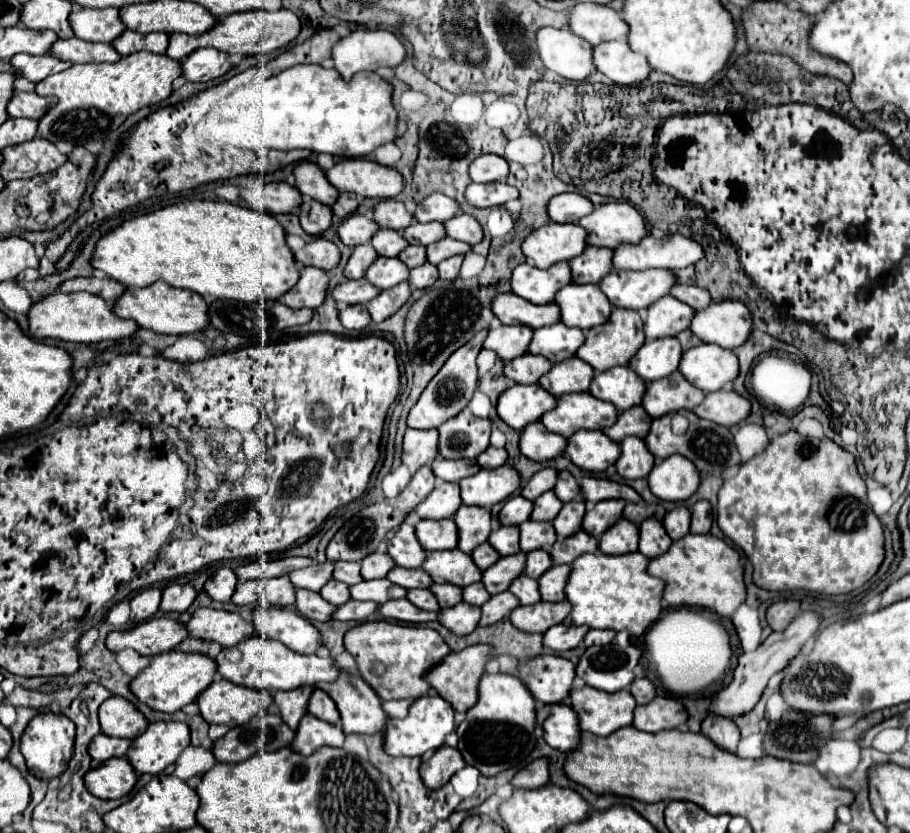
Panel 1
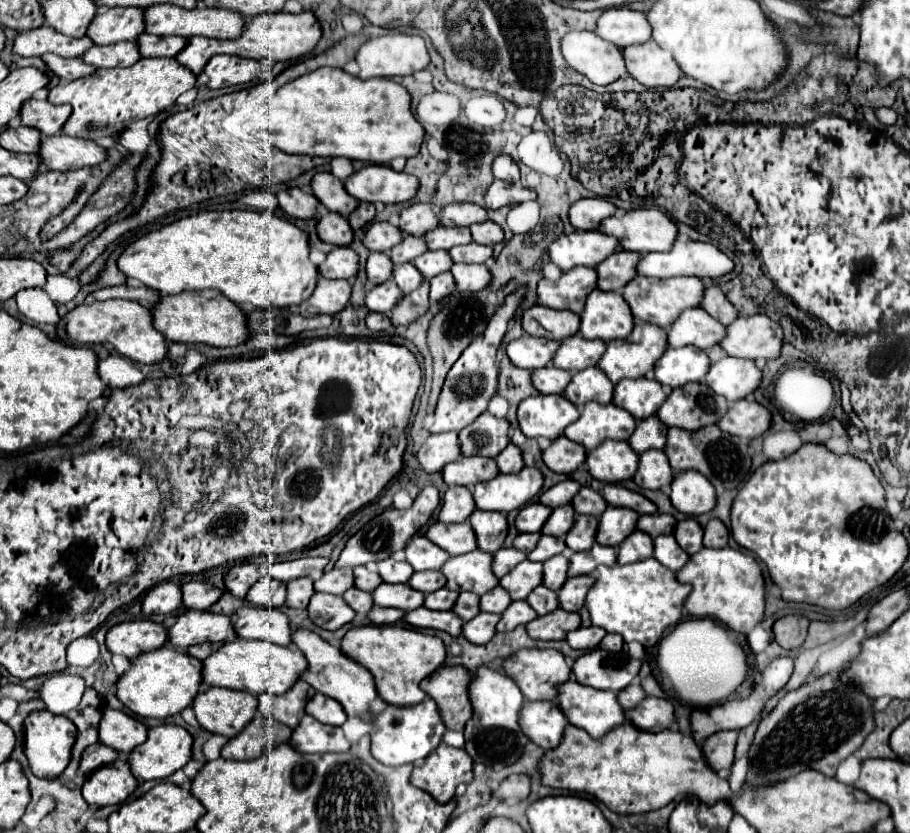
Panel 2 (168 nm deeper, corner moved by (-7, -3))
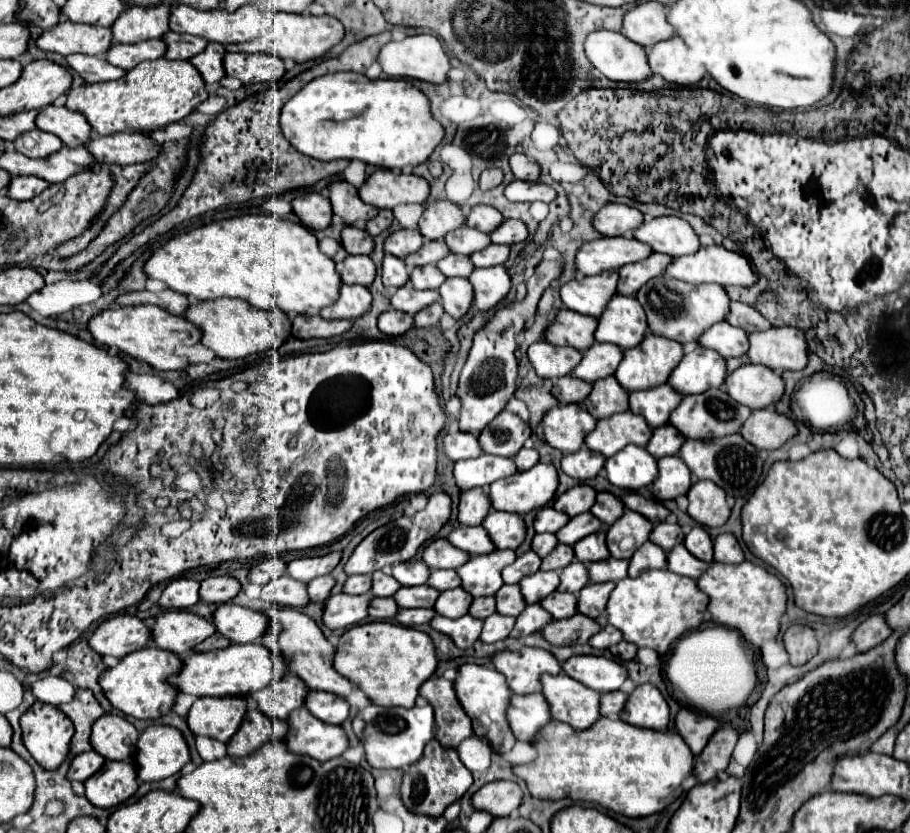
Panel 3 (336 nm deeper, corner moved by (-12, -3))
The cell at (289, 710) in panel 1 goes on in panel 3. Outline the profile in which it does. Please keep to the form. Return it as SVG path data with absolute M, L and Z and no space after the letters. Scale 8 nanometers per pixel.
M287 671L281 679L275 679L269 687L253 693L251 697L257 701L263 713L267 713L273 719L285 721L291 711L303 707L307 691L309 689L305 687L305 683L301 683L297 675Z

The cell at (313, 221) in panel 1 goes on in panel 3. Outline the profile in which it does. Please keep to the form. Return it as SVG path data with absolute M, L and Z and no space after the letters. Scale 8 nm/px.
M345 227L341 233L341 245L349 255L371 255L375 243L373 237L357 227Z

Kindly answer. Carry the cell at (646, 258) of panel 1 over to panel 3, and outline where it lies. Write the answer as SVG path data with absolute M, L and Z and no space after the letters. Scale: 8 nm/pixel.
M711 245L711 247L701 247L697 253L693 255L685 255L685 257L677 257L673 265L669 265L667 269L669 277L675 277L679 281L687 281L693 285L699 283L717 283L717 285L737 285L737 287L753 287L759 281L759 275L753 271L751 261L735 251L727 251L721 245Z

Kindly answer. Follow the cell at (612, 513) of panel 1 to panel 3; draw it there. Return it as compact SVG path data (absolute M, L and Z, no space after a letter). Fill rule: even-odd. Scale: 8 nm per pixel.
M625 511L607 531L607 547L615 559L631 559L631 555L649 541L653 523L635 511ZM629 541L629 543L627 543Z

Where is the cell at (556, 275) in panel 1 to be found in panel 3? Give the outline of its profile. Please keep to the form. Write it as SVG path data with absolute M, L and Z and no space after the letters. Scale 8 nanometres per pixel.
M607 271L605 275L595 277L577 277L565 285L561 285L561 301L567 309L579 311L581 315L599 317L617 293L617 271Z

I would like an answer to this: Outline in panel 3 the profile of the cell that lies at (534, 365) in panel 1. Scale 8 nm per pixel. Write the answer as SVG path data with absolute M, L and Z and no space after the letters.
M567 375L567 377L561 377L561 379L557 381L557 385L553 387L553 395L555 395L555 399L557 399L559 403L563 403L563 405L583 403L583 399L589 395L591 389L593 389L593 387L591 387L589 383L577 379L577 377Z

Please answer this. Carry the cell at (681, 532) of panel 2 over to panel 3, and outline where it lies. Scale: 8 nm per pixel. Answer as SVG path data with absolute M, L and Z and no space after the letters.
M693 527L689 531L689 535L685 537L685 547L697 559L707 561L707 563L713 561L713 541L711 541L709 533L703 527Z

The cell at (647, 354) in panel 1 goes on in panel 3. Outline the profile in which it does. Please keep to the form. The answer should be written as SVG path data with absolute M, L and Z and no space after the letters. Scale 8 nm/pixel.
M697 347L687 353L669 377L669 385L681 395L697 395L709 389L717 389L725 383L727 367L725 359L707 347Z

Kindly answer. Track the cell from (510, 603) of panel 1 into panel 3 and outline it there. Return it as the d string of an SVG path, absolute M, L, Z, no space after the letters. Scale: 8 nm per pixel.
M537 603L537 605L527 605L525 611L517 617L517 623L511 631L511 637L525 637L535 631L541 631L547 623L551 623L553 617Z

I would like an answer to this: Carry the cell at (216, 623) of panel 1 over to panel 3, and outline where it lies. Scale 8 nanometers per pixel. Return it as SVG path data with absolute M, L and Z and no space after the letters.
M167 611L155 617L151 627L153 643L175 655L189 653L197 643L213 635L213 623L189 611Z

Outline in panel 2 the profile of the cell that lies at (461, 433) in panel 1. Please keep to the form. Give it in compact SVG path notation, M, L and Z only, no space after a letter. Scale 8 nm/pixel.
M484 411L476 423L464 427L458 433L458 439L464 457L496 457L508 445L508 421L496 419Z

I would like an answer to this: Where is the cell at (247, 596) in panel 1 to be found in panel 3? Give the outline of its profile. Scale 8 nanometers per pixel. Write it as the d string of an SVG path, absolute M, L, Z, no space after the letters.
M283 575L283 577L271 581L263 587L261 599L271 603L271 605L279 605L279 607L301 609L309 603L307 583L301 583L301 581L295 581L289 575Z

